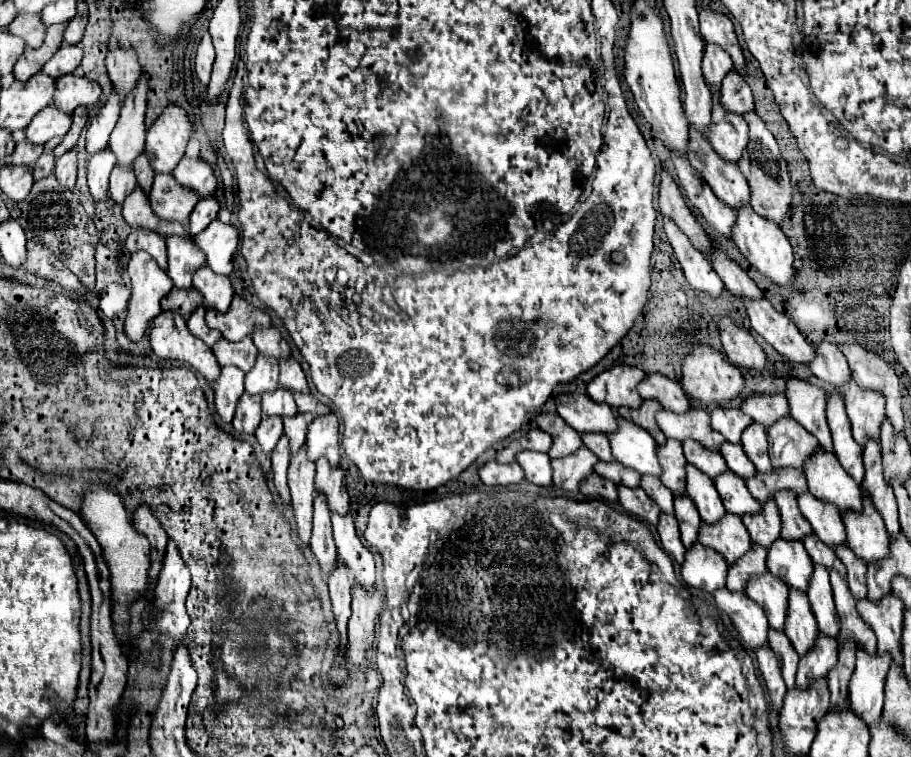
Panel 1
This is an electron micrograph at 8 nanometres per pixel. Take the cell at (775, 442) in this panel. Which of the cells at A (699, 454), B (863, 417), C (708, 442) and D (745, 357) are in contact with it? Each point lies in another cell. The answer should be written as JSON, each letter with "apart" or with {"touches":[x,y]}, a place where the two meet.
{"A":"apart","B":"apart","C":"apart","D":"apart"}

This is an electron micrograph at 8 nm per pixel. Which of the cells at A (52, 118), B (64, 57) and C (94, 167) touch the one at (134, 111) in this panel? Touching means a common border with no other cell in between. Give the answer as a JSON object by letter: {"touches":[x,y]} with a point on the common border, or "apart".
{"A":"apart","B":"apart","C":{"touches":[113,154]}}

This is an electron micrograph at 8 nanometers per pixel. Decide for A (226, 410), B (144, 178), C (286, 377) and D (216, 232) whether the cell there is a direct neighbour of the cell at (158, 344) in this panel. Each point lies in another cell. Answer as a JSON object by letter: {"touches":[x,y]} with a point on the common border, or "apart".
{"A":{"touches":[217,379]},"B":"apart","C":"apart","D":"apart"}

